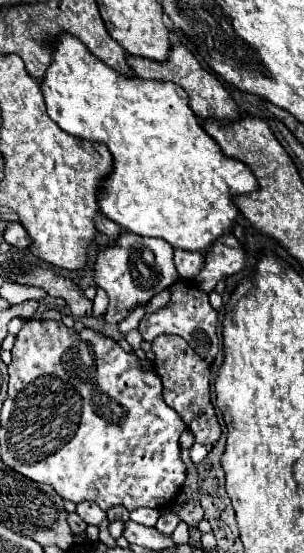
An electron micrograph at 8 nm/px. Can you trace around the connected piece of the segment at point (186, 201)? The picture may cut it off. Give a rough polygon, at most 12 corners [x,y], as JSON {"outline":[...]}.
{"outline":[[60,33],[40,91],[114,167],[98,207],[204,253],[256,191],[180,85]]}

